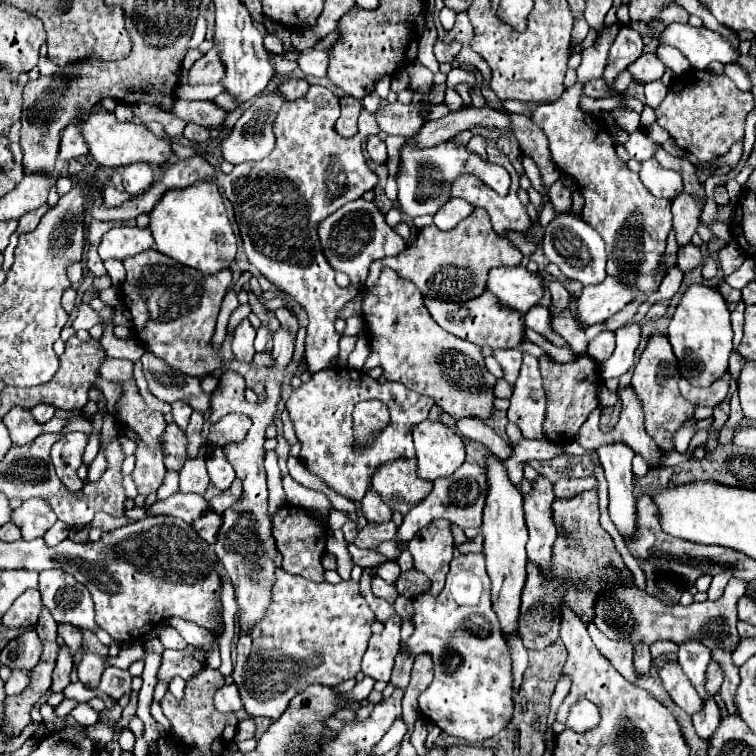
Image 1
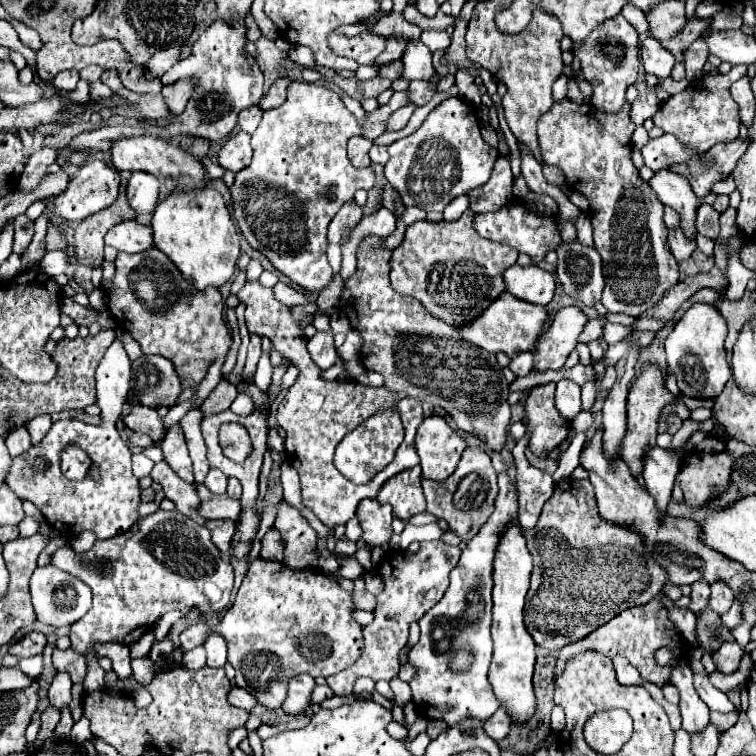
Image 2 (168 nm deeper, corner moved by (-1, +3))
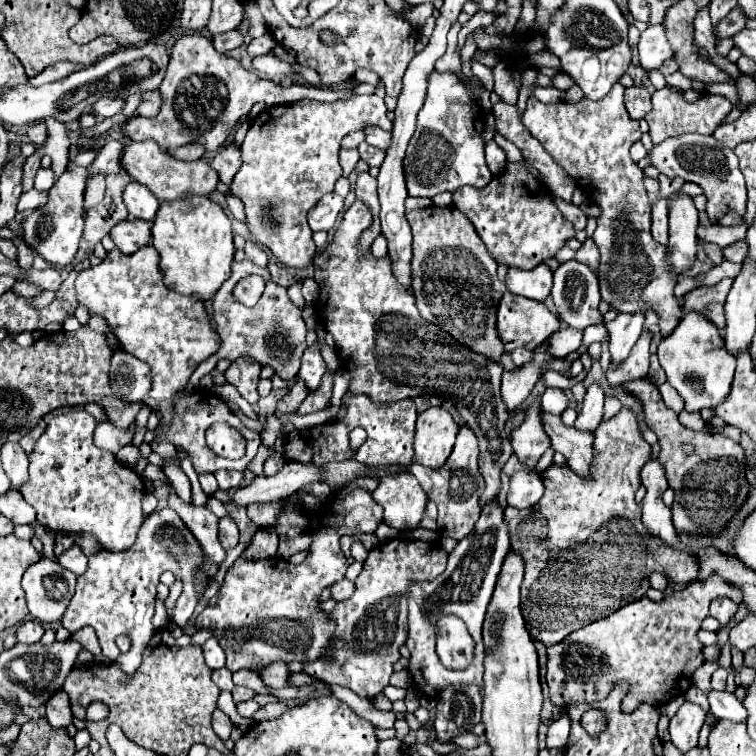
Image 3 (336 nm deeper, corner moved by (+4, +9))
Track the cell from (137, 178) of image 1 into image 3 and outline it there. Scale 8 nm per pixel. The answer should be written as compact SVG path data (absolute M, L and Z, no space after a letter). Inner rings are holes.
M130 182L124 190L124 204L128 206L128 212L132 218L140 218L140 220L148 220L152 222L160 202L156 200L154 194L150 194L150 190L146 190L142 184L138 182Z

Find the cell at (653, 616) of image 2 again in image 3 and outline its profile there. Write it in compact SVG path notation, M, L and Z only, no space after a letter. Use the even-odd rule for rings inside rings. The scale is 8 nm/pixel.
M708 576L700 582L690 582L686 590L674 592L666 596L662 602L652 602L646 596L636 600L634 604L628 604L620 608L618 612L610 614L608 618L602 618L586 628L580 628L566 636L562 642L548 646L548 688L550 688L550 700L554 706L566 712L570 704L584 704L584 702L596 702L604 700L616 682L628 684L628 694L622 698L622 712L630 714L640 704L652 704L662 706L670 702L672 698L684 694L692 686L692 676L700 664L704 664L704 644L698 638L698 630L702 620L708 616L708 606L716 598L730 598L732 602L742 602L742 590L734 588L728 580L722 580L720 576Z

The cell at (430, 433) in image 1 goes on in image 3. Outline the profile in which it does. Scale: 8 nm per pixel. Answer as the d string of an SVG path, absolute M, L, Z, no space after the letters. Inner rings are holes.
M442 406L428 408L418 414L414 462L434 470L442 468L452 452L456 432L458 424L454 422L452 414Z

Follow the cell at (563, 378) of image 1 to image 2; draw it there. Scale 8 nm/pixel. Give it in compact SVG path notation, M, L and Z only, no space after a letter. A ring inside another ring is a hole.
M541 384L527 398L527 426L531 430L531 452L545 458L547 450L557 448L569 436L569 422L555 408L555 384Z

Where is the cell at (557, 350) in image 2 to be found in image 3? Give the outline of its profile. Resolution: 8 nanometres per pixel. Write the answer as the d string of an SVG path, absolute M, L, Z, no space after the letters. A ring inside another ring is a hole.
M542 344L534 350L534 360L532 362L528 362L526 366L522 366L516 372L504 372L502 374L500 392L502 392L502 400L508 408L508 412L516 410L518 406L522 406L526 402L534 384L540 378L540 368L548 362L552 362L552 358L546 354L546 344Z

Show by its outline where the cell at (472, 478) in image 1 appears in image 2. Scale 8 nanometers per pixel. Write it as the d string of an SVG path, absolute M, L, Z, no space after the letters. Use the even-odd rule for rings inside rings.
M467 448L463 452L457 470L447 480L443 482L423 480L421 486L427 498L427 512L435 512L437 518L445 518L451 530L465 540L473 538L481 530L483 522L487 522L491 510L495 508L495 494L499 492L497 472L491 464L489 454L481 448ZM457 490L459 490L459 500L457 500Z

